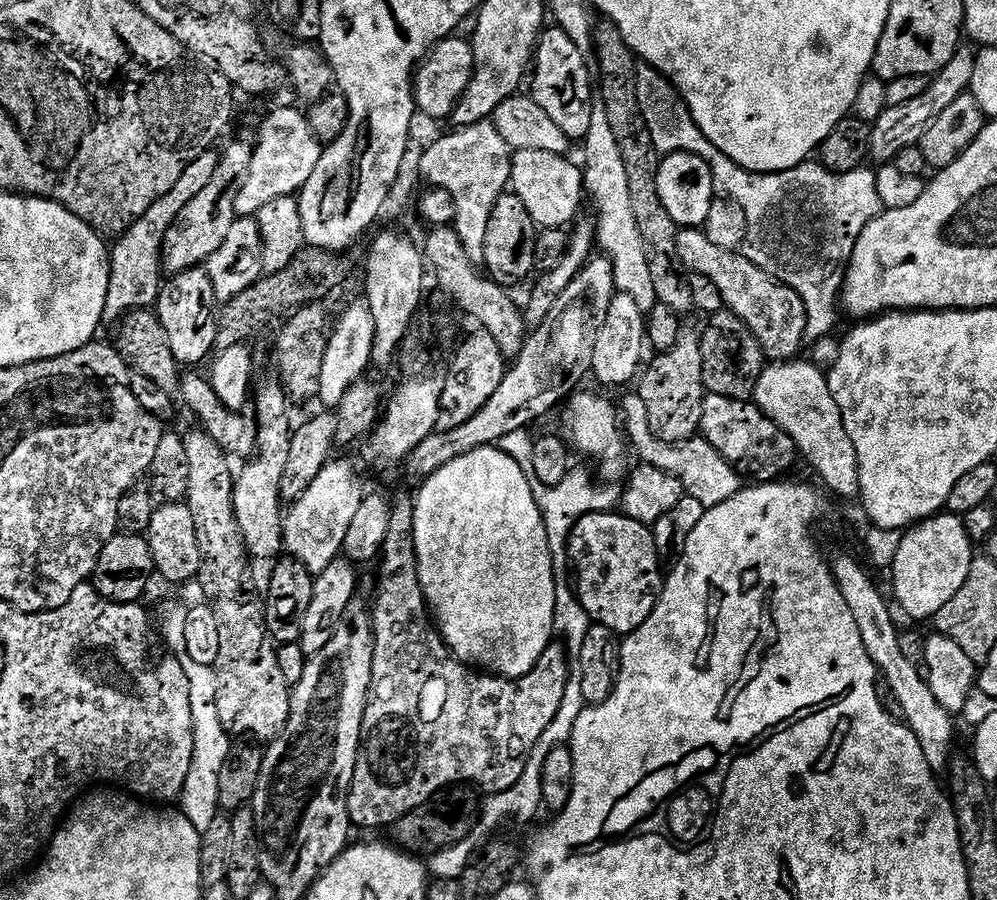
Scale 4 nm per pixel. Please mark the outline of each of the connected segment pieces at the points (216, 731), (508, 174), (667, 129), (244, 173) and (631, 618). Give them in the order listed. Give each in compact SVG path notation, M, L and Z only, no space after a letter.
M176 648L175 659L186 670L186 679L190 682L190 714L194 718L194 758L190 762L190 774L186 774L186 786L180 791L179 811L203 834L210 822L221 811L218 802L218 774L222 774L222 762L230 754L233 741L218 718L218 678L215 667L194 662L187 648Z
M491 119L453 133L441 135L429 146L422 158L421 174L425 181L429 180L431 187L442 187L451 193L451 200L456 206L452 227L461 239L467 257L480 266L485 258L487 223L490 222L496 198L502 196L511 183L514 154Z
M640 66L636 69L636 85L638 86L638 106L640 107L640 113L646 122L646 126L650 130L650 138L654 138L654 146L659 152L662 154L670 152L693 152L698 158L702 158L710 166L717 197L738 202L738 206L742 206L742 210L746 210L746 226L748 229L746 230L742 255L750 262L754 262L754 266L758 266L766 274L773 276L779 284L790 286L790 290L794 290L800 295L802 302L806 306L806 318L808 319L806 322L806 334L804 335L805 341L812 342L812 340L820 340L823 336L830 335L836 328L836 308L838 312L838 305L842 300L844 275L848 273L848 263L854 254L854 246L858 242L862 230L866 230L868 223L870 223L875 216L879 216L882 211L882 205L878 198L875 171L873 171L871 167L865 166L853 172L838 174L837 172L826 170L823 164L819 162L805 162L785 172L747 172L746 169L737 166L730 158L726 158L726 154L722 154L722 150L715 148L715 146L705 138L700 127L694 122L692 115L688 113L688 107L686 107L684 101L681 100L679 92L677 92L675 86L669 82L667 76L661 76L655 68Z
M232 140L228 149L220 152L218 170L214 170L214 178L193 198L190 206L182 209L182 214L174 218L170 230L166 232L164 249L160 255L162 268L168 276L177 276L191 268L198 268L208 261L210 254L226 242L226 234L230 234L230 226L237 220L236 199L250 174L253 141Z
M616 510L590 512L574 526L566 549L574 569L574 591L593 624L606 626L623 638L650 618L666 576L660 573L662 561L649 525L634 522Z

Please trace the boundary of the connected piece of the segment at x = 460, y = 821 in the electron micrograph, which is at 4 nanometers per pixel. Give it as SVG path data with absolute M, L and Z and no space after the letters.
M453 786L443 793L442 798L427 800L422 806L410 810L410 814L402 814L402 818L393 822L390 825L391 843L401 852L417 858L431 858L473 835L480 820L481 803L481 793L475 787Z

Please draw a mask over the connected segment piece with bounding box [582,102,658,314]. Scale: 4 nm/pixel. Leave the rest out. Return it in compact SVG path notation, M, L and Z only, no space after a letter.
M593 103L590 114L590 130L584 135L584 187L587 199L596 207L596 243L599 251L608 257L614 270L616 292L629 296L644 311L652 311L658 303L654 294L654 278L650 278L650 266L646 250L642 246L642 234L638 234L638 222L634 222L634 210L630 206L630 185L626 183L626 162L622 162L622 150L614 139L614 130L606 118L606 106Z

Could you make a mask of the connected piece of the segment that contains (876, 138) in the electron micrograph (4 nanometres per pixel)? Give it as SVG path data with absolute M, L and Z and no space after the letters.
M967 46L961 47L954 58L950 58L941 72L936 73L934 79L929 83L928 89L910 102L902 102L902 106L887 108L876 121L872 123L870 134L869 157L880 166L891 165L902 154L902 150L917 147L920 139L934 126L935 120L954 103L954 98L965 95L970 89L970 78L974 78L974 62L976 57L973 49Z

